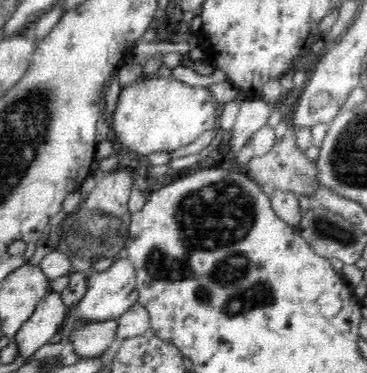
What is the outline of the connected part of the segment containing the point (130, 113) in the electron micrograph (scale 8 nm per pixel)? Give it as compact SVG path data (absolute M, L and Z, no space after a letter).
M154 76L153 78L138 80L120 91L112 118L108 120L113 127L111 138L114 142L119 143L123 149L143 156L157 153L157 151L168 153L175 151L175 149L193 143L203 131L216 129L217 107L215 107L215 102L207 88L191 87L191 85L178 81L172 76Z

